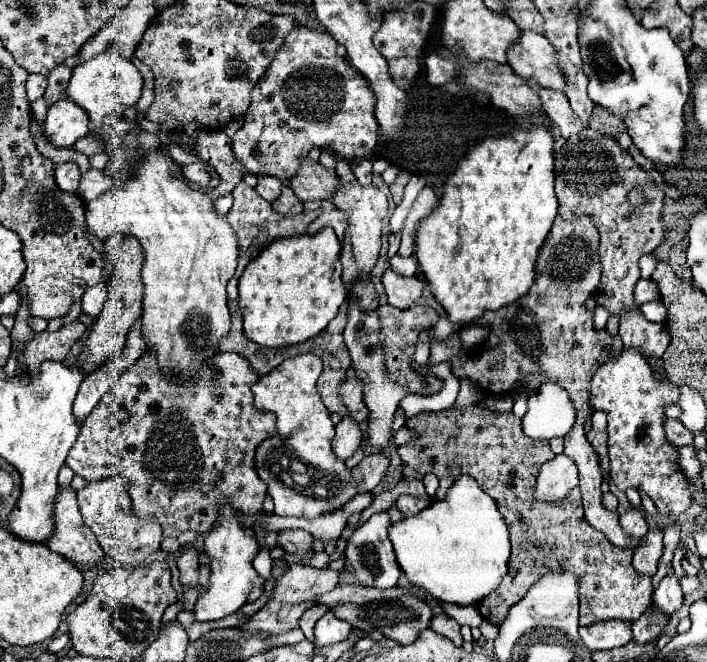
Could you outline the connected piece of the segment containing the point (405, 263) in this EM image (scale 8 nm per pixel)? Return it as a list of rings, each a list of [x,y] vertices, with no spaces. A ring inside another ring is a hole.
[[[396,254],[396,256],[390,260],[390,264],[396,266],[396,270],[400,270],[400,274],[404,274],[404,276],[414,276],[414,274],[418,272],[418,262],[416,262],[414,256],[402,258],[402,256]]]

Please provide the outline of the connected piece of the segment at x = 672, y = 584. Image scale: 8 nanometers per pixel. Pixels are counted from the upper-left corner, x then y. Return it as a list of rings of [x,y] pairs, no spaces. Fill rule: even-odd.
[[[668,572],[668,576],[662,578],[658,588],[654,590],[654,606],[658,606],[664,614],[672,616],[684,602],[684,594],[680,590],[680,584],[674,576],[674,572]]]

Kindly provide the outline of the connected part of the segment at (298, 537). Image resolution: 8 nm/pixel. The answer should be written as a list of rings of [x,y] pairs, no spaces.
[[[282,530],[278,534],[278,546],[286,554],[298,554],[298,556],[312,556],[312,534],[304,530]]]

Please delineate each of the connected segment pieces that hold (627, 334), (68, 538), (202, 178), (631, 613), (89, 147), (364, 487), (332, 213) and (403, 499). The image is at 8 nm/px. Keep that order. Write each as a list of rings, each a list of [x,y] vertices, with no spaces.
[[[624,314],[624,318],[620,318],[620,338],[624,348],[636,348],[642,356],[656,358],[660,358],[670,344],[668,328],[648,322],[642,314]]]
[[[72,488],[60,490],[60,494],[56,496],[54,522],[56,530],[48,540],[50,550],[68,558],[68,562],[78,566],[80,570],[98,568],[102,564],[104,550],[96,542],[92,530],[88,530],[88,526],[84,524],[76,502],[76,492]]]
[[[194,162],[188,166],[182,166],[184,170],[184,178],[188,178],[188,182],[192,182],[198,188],[206,188],[210,182],[210,174],[206,170],[206,166],[202,162]]]
[[[470,406],[462,410],[444,410],[444,412],[422,412],[406,420],[410,430],[418,432],[418,438],[400,446],[398,454],[402,462],[410,468],[414,468],[418,474],[436,474],[440,480],[436,500],[444,500],[448,488],[464,474],[472,476],[480,488],[496,500],[498,510],[502,512],[506,526],[510,530],[510,542],[512,542],[512,554],[508,560],[508,574],[502,578],[500,586],[492,590],[480,604],[478,610],[484,620],[492,624],[502,624],[506,618],[508,610],[520,602],[530,586],[534,586],[544,574],[550,570],[570,570],[578,578],[578,598],[580,598],[580,626],[590,626],[594,622],[602,620],[626,620],[626,622],[636,622],[652,604],[652,578],[642,578],[634,572],[632,568],[632,552],[612,546],[604,534],[594,530],[586,520],[584,520],[584,510],[582,510],[582,494],[578,487],[560,500],[560,502],[536,502],[532,498],[532,486],[536,482],[536,476],[540,472],[540,466],[554,458],[548,440],[532,440],[524,436],[520,430],[520,418],[514,416],[512,412],[496,414],[490,412],[482,406]]]
[[[84,136],[80,138],[76,144],[74,144],[74,150],[80,152],[80,154],[86,154],[86,156],[92,156],[92,154],[98,154],[104,150],[104,146],[100,146],[100,140],[94,138],[94,136]]]
[[[376,452],[376,454],[370,454],[370,456],[364,456],[364,460],[352,468],[352,478],[356,482],[356,490],[358,494],[360,492],[372,492],[380,480],[386,476],[390,468],[390,460]]]
[[[328,208],[324,210],[310,226],[308,226],[308,234],[316,234],[320,232],[322,228],[334,228],[336,236],[340,240],[344,240],[344,234],[346,234],[346,228],[348,228],[348,216],[342,212],[342,210],[336,210],[336,208]]]
[[[400,496],[396,500],[396,506],[398,506],[398,510],[404,516],[414,516],[416,512],[424,510],[426,506],[430,506],[430,502],[428,500],[422,500],[422,498],[414,498],[414,496]]]

